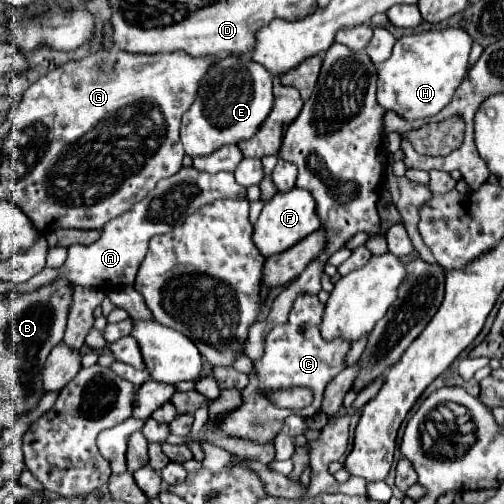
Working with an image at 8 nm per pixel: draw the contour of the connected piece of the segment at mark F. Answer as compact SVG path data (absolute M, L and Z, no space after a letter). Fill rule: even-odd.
M292 189L288 193L274 195L270 201L266 201L258 221L254 223L252 243L256 245L256 249L264 257L268 257L268 255L282 253L282 251L290 249L300 239L314 233L318 227L320 227L320 219L316 215L316 203L314 203L312 195L308 191L304 191L304 189Z

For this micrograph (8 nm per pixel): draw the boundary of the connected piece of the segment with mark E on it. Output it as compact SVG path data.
M238 55L216 59L200 81L200 91L196 93L192 107L182 115L180 137L184 151L190 157L196 157L212 153L222 145L250 139L272 111L272 81L268 69L260 67L260 63L252 63L252 59L240 59Z

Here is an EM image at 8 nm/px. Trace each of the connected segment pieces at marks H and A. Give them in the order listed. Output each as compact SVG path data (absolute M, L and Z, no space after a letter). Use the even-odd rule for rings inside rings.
M460 27L430 29L396 41L390 59L378 65L378 103L404 119L426 119L444 109L468 73L472 37Z
M182 167L176 175L168 179L160 179L156 187L136 205L132 205L132 211L126 211L124 215L118 215L104 227L102 237L92 245L70 245L68 247L68 259L62 267L50 269L44 267L38 275L28 279L26 283L16 285L20 293L34 291L46 283L52 283L56 277L66 275L72 283L84 285L84 287L118 287L118 285L132 285L136 271L148 251L148 241L152 235L168 233L172 227L180 225L190 213L200 209L202 205L212 203L214 199L244 199L246 189L240 187L232 173L202 173L196 171L196 167Z

